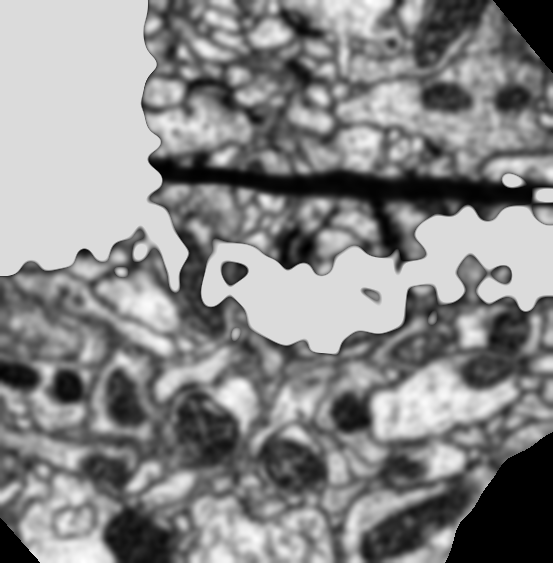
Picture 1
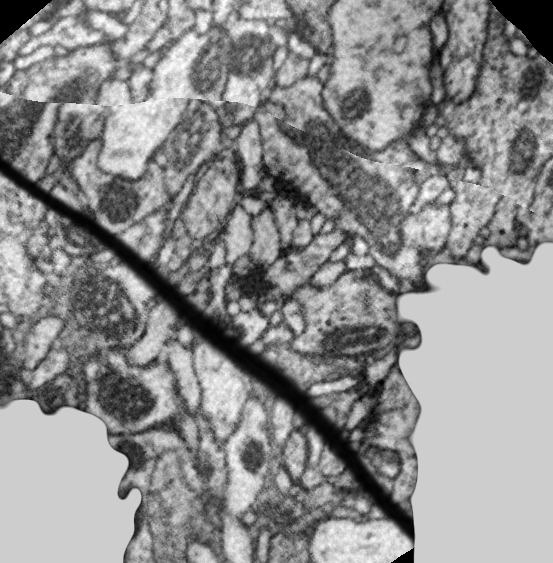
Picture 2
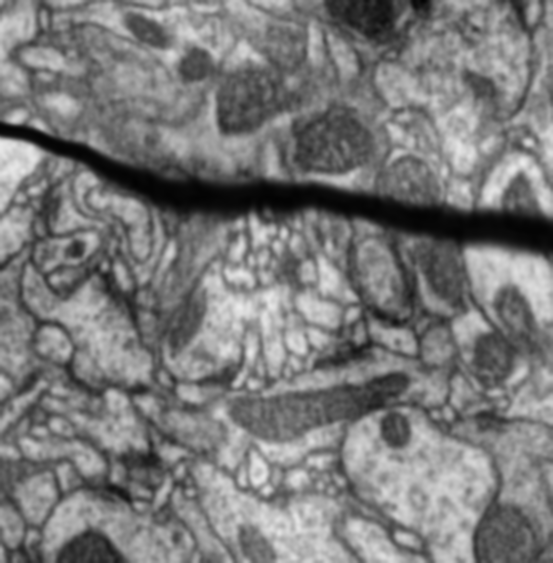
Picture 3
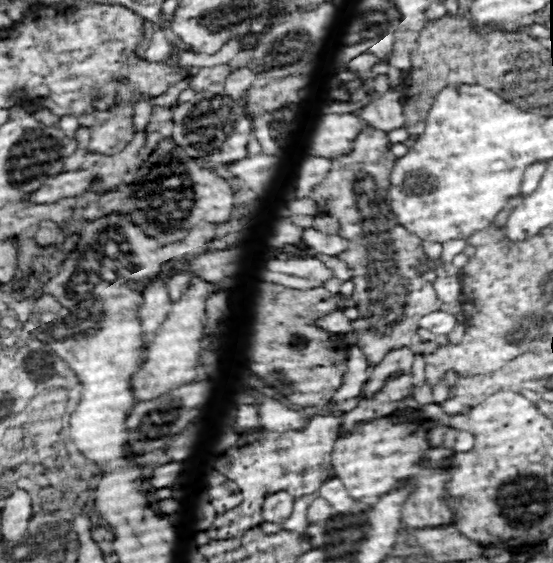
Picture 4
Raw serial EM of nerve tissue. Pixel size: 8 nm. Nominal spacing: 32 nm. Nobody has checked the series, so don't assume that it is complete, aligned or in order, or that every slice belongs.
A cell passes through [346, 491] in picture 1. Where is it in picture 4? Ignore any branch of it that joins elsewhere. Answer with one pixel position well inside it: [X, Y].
[211, 79]

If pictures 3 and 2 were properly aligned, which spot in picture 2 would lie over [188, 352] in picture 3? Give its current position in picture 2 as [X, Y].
[374, 318]

